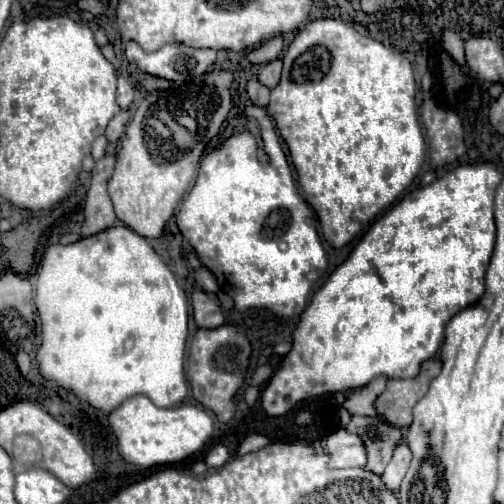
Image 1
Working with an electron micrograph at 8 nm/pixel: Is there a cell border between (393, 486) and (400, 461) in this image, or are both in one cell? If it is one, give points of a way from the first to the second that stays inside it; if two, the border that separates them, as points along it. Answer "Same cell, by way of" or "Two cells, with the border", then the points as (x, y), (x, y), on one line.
Same cell, by way of (393, 473)

